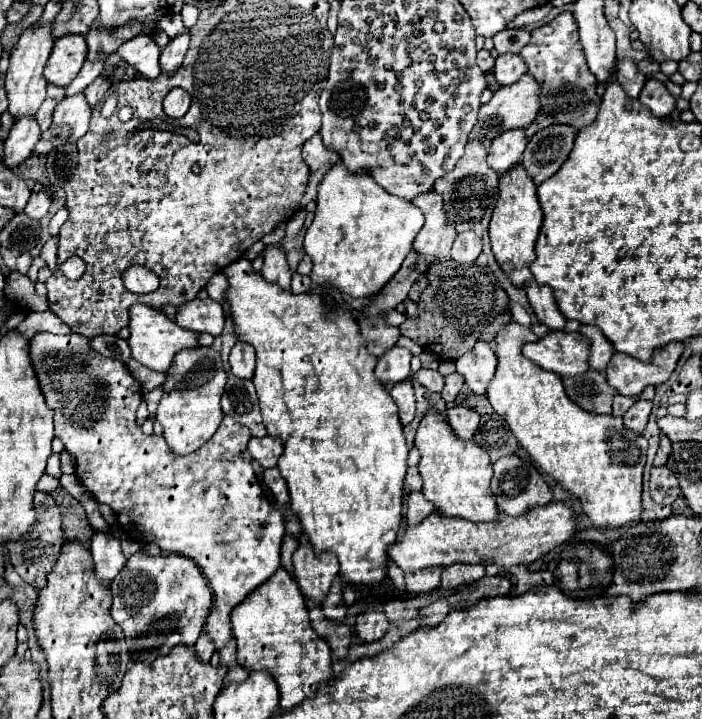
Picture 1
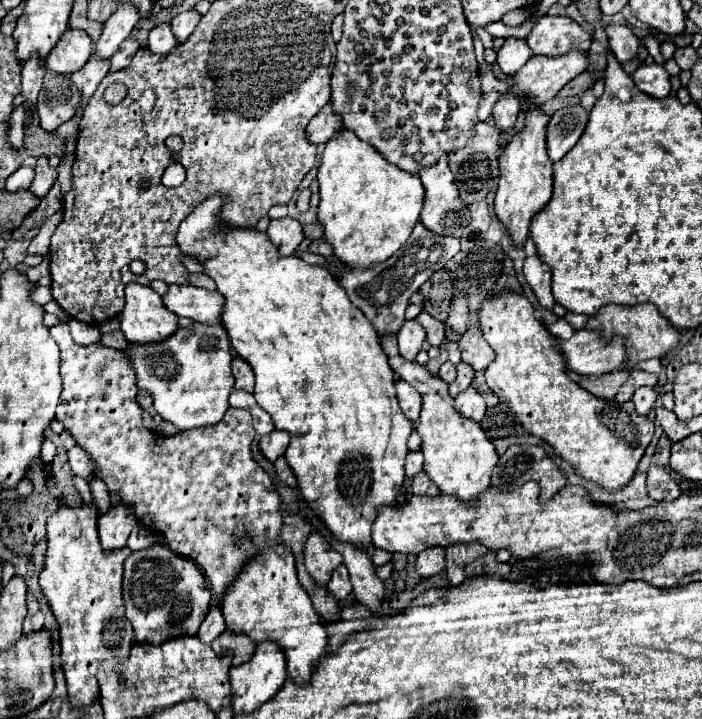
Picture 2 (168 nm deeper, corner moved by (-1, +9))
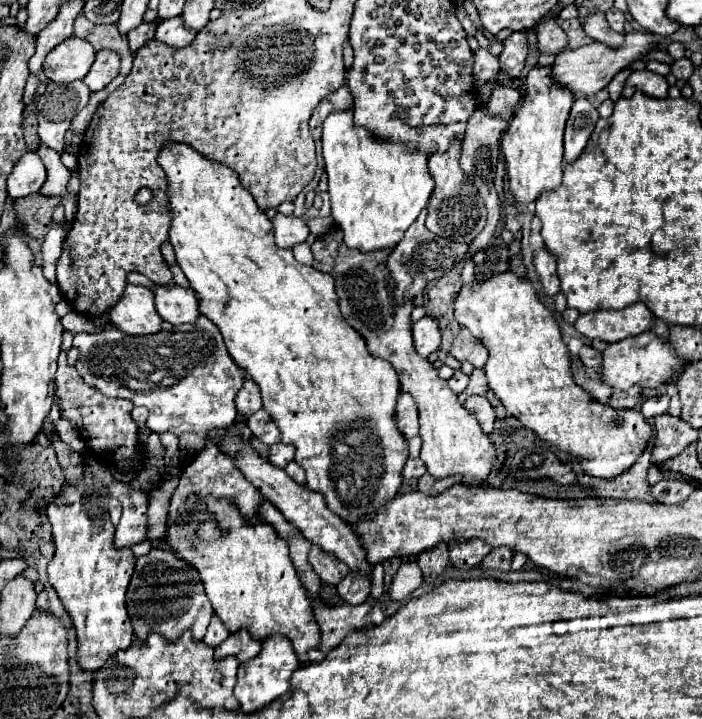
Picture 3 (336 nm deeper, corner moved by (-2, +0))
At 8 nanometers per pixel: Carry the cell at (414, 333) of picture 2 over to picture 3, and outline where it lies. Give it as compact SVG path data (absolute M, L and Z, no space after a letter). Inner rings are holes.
M422 317L412 325L414 349L420 357L428 357L440 347L440 329L432 317Z

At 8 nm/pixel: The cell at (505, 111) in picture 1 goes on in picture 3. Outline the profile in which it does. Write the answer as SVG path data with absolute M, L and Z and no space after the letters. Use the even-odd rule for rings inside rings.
M634 31L634 33L626 33L626 41L620 49L608 49L602 43L590 43L590 45L584 45L578 49L564 49L550 67L552 81L556 81L560 87L568 89L574 97L590 97L590 95L598 93L600 89L604 89L620 69L628 67L632 61L636 61L644 53L648 53L652 45L656 45L656 39L652 35Z

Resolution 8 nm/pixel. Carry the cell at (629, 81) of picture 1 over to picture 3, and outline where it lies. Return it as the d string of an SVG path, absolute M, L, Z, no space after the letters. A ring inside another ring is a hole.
M592 13L592 17L584 19L582 27L584 27L586 35L590 35L594 41L600 41L612 49L616 49L624 43L624 35L610 29L610 25L604 19L604 13Z

